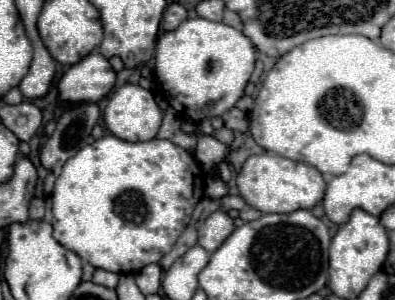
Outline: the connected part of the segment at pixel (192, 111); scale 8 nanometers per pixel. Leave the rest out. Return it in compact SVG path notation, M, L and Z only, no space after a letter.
M203 17L183 21L175 31L161 35L155 47L155 77L161 81L169 105L179 115L185 115L195 123L203 119L221 117L227 109L231 109L241 99L245 85L253 73L253 67L255 67L255 47L251 39L247 39L241 31L225 23L215 23Z

